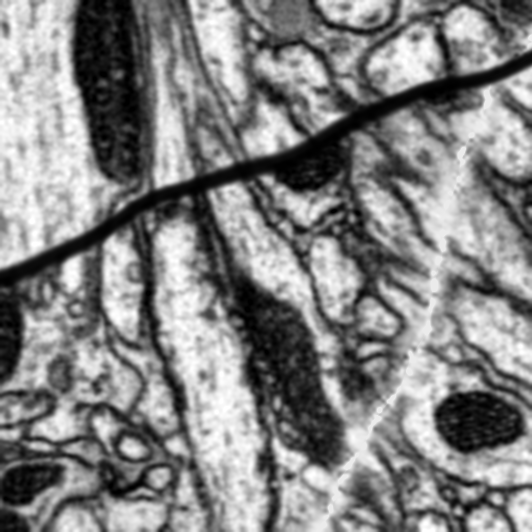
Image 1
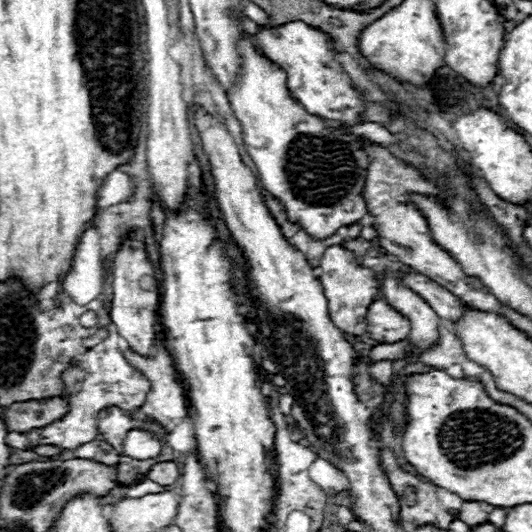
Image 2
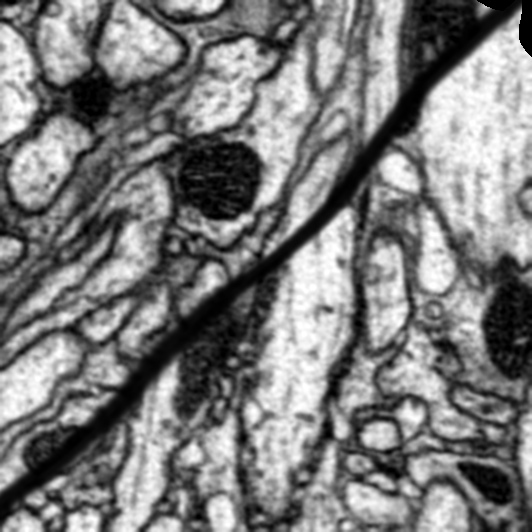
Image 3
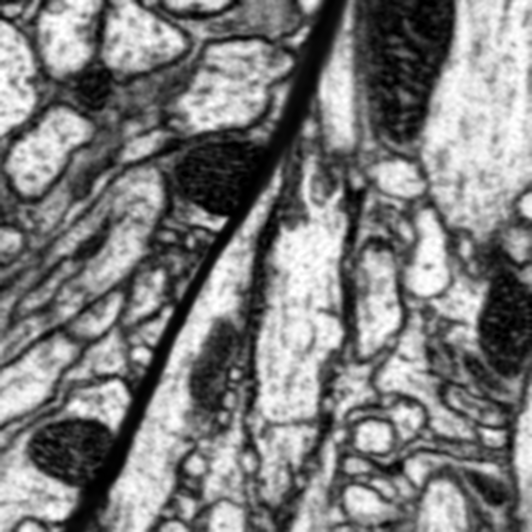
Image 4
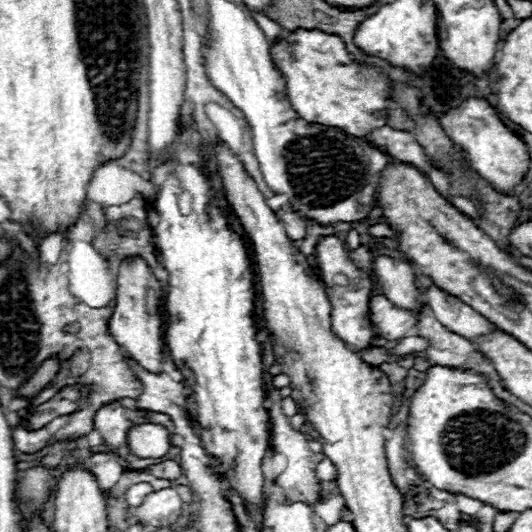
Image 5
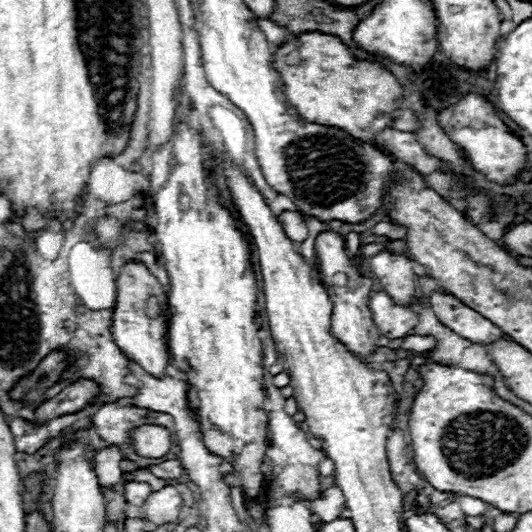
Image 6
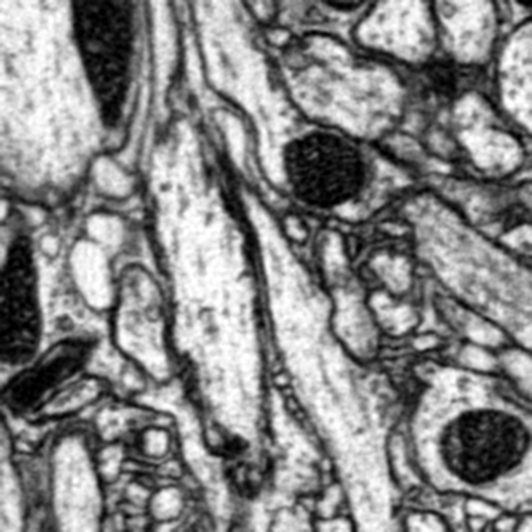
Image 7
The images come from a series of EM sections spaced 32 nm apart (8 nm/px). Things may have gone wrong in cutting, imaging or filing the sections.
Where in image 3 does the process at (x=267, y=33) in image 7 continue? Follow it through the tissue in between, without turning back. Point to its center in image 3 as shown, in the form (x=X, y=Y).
(x=285, y=29)

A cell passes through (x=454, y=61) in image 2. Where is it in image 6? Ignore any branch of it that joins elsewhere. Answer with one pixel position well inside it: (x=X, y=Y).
(x=470, y=22)

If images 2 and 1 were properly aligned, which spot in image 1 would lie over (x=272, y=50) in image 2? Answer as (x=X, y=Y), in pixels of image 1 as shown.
(x=275, y=74)

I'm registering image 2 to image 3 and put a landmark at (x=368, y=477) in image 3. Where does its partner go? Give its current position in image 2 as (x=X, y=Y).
(x=155, y=485)

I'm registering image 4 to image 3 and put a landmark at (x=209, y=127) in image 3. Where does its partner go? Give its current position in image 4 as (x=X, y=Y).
(x=214, y=124)

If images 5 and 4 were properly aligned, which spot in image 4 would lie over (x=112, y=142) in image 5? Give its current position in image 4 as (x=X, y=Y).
(x=401, y=134)

